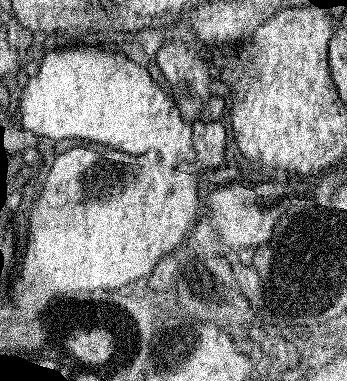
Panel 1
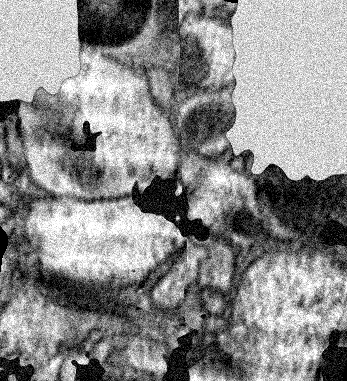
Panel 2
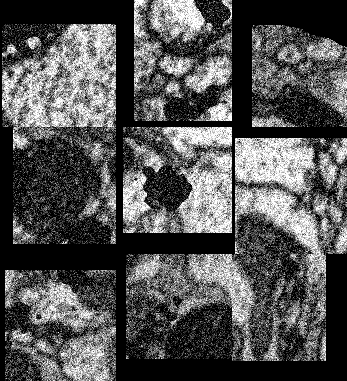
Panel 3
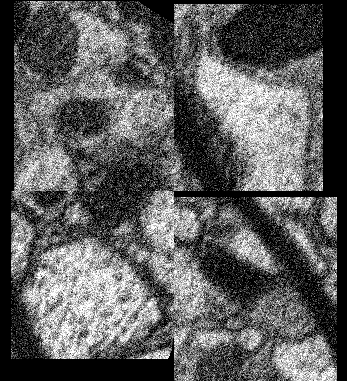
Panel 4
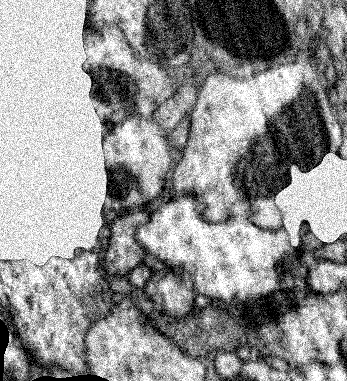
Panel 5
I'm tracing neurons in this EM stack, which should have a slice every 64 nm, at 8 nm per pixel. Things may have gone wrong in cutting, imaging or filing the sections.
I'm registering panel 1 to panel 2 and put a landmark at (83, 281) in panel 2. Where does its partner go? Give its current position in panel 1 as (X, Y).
(88, 57)

